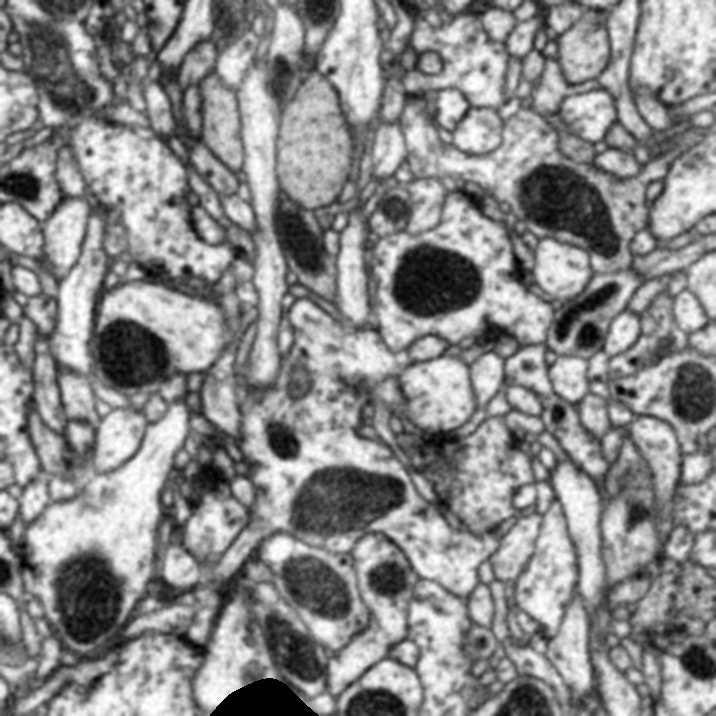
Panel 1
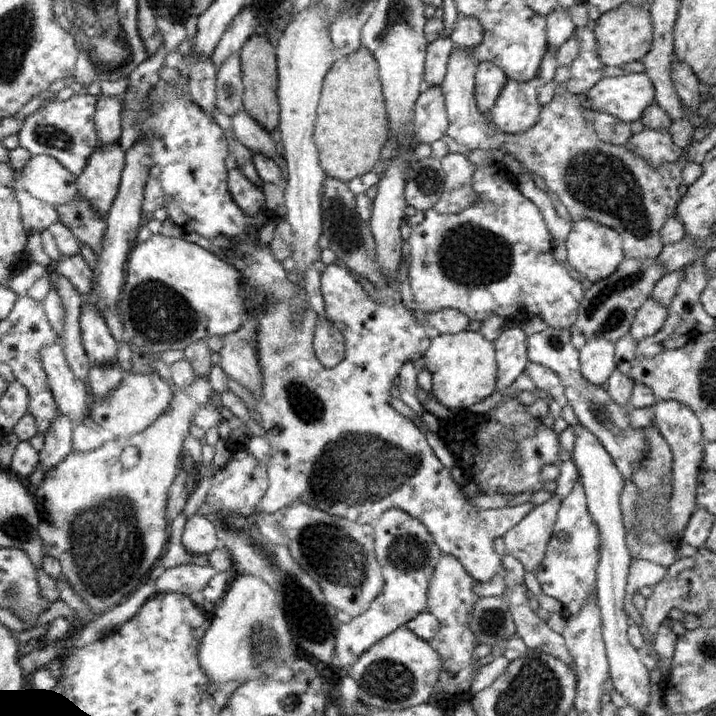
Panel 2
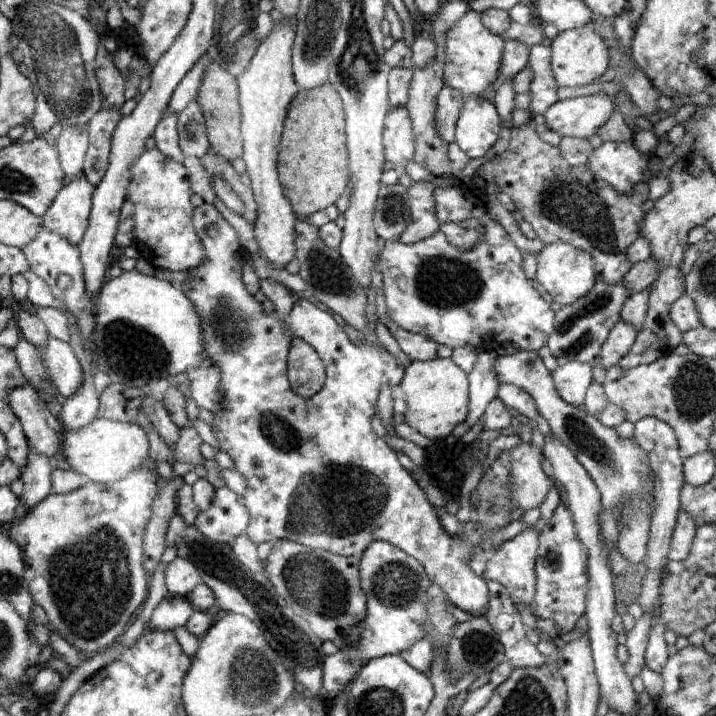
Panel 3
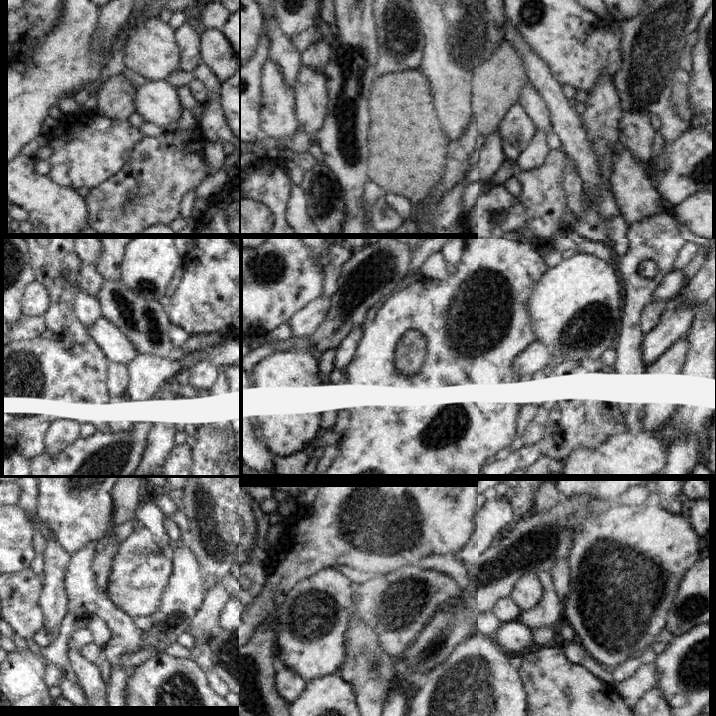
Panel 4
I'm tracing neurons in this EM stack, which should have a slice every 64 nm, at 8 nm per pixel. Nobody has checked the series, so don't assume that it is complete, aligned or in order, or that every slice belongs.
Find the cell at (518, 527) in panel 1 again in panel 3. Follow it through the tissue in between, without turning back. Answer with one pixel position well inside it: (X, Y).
(513, 565)

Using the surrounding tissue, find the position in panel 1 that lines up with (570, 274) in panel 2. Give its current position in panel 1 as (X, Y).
(540, 295)

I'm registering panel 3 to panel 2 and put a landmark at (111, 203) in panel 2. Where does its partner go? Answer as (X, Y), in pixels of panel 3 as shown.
(78, 246)

